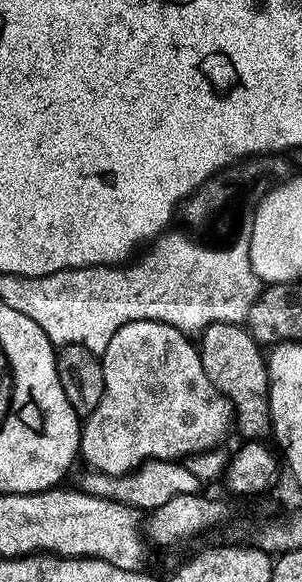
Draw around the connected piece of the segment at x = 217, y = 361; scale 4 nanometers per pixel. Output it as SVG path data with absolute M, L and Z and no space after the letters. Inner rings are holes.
M208 324L205 331L200 333L199 351L207 378L217 387L219 392L228 398L229 404L233 408L236 431L238 428L245 435L245 438L261 438L257 436L263 435L268 430L269 420L271 421L269 410L269 385L271 381L267 356L262 345L258 344L248 327L239 324Z

